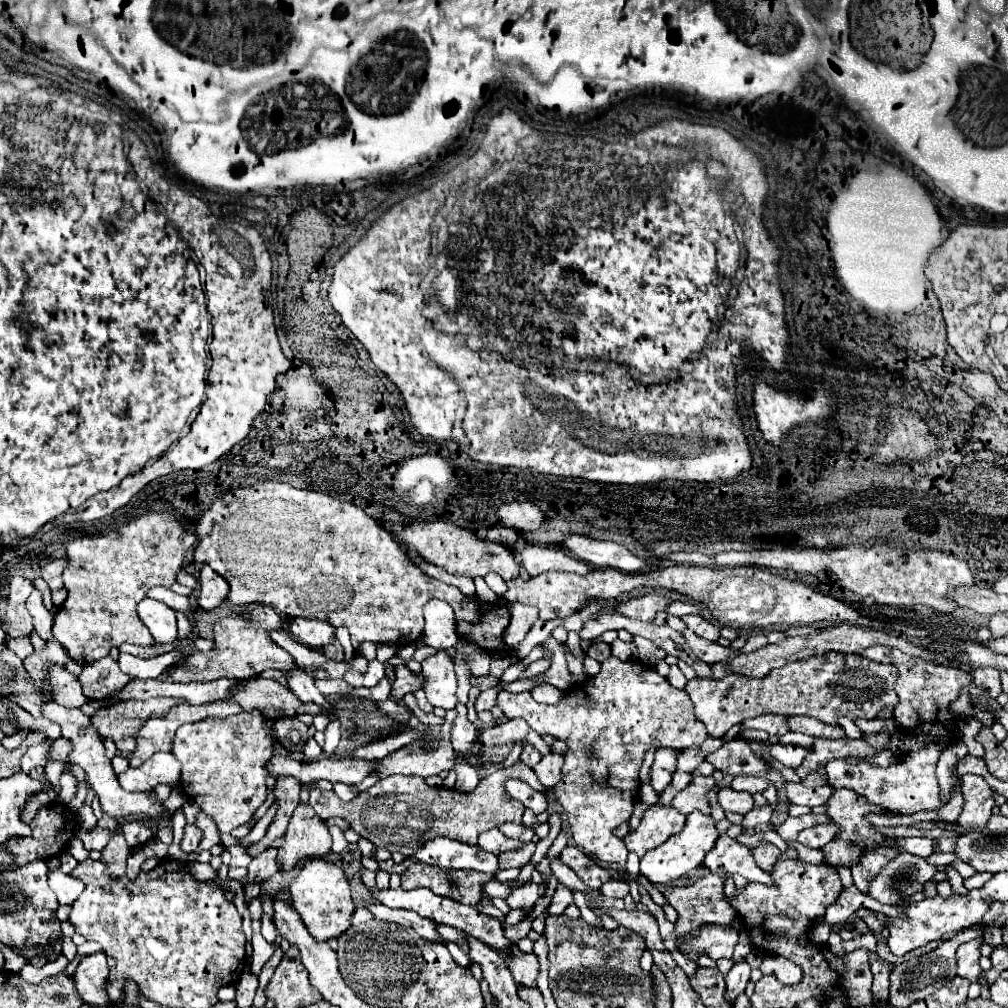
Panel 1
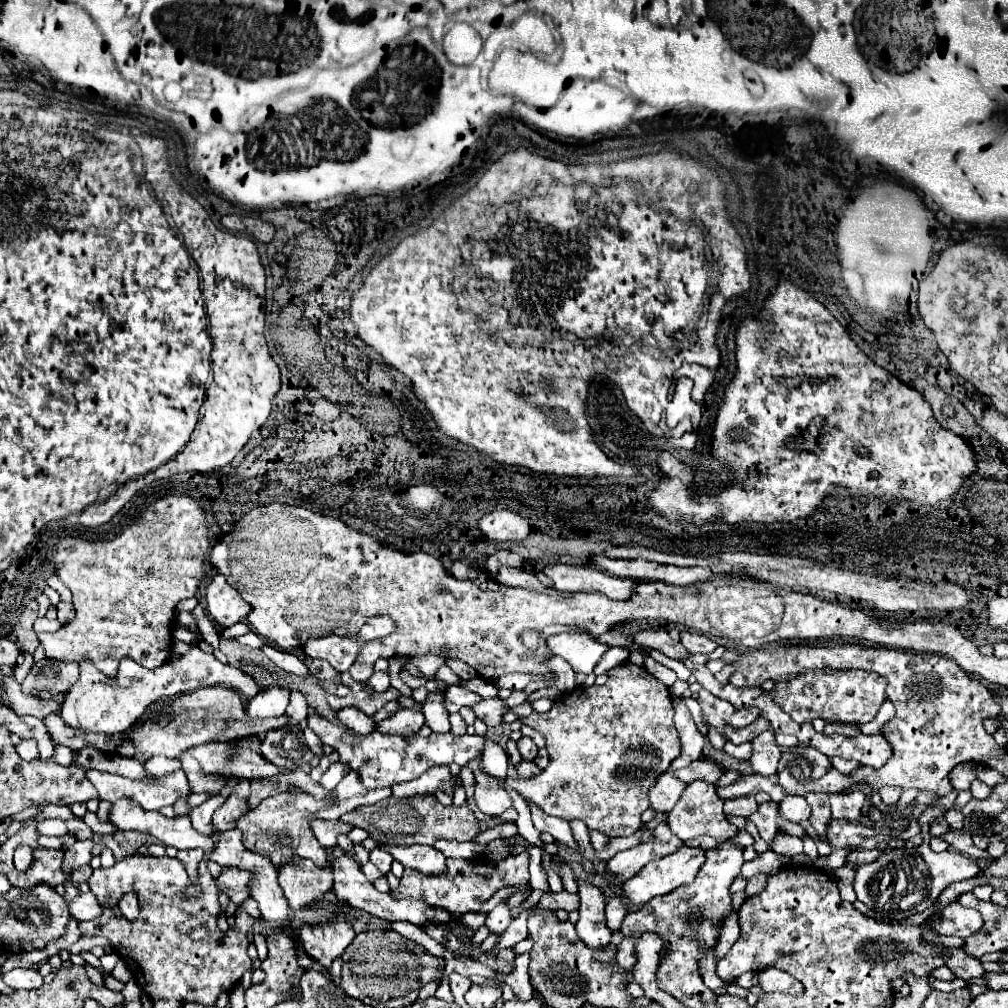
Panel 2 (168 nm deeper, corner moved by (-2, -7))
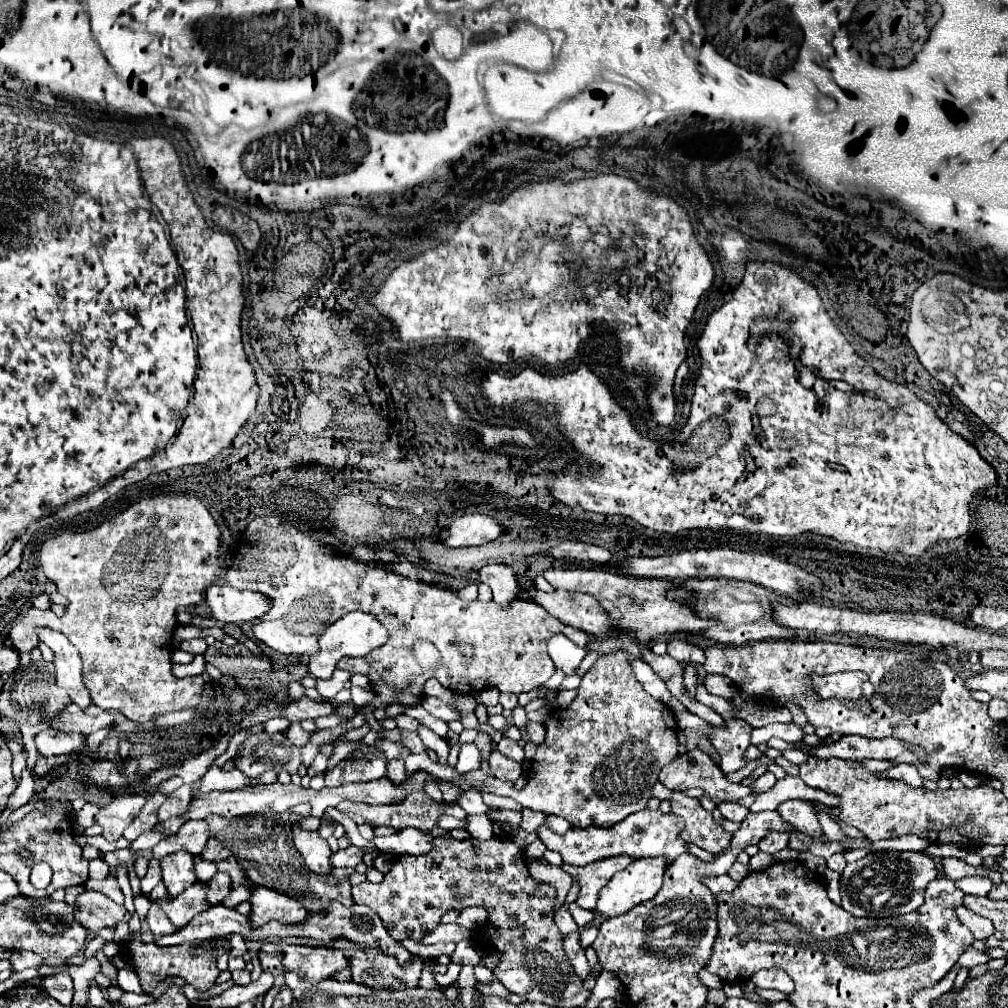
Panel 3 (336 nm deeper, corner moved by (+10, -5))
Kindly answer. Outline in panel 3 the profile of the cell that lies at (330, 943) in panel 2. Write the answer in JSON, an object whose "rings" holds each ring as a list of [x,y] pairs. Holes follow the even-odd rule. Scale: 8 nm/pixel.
{"rings":[[[288,945],[282,949],[288,971],[300,971],[306,979],[318,983],[328,979],[334,971],[348,965],[342,949],[334,947],[310,947],[310,945]]]}

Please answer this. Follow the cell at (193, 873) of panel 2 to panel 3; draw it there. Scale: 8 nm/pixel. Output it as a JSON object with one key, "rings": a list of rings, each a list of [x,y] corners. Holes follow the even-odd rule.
{"rings":[[[176,851],[162,859],[162,879],[170,897],[184,893],[184,889],[196,881],[194,859],[186,851]]]}

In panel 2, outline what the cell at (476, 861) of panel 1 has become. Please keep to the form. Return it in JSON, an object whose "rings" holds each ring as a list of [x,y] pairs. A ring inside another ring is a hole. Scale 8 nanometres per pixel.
{"rings":[[[378,845],[388,851],[404,867],[418,869],[426,875],[440,875],[446,871],[446,857],[430,845]]]}

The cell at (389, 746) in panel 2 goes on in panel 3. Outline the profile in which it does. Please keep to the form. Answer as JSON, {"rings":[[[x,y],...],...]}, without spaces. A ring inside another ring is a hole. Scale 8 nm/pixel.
{"rings":[[[374,745],[360,747],[352,753],[352,757],[340,761],[332,771],[326,773],[326,787],[338,787],[350,781],[382,779],[386,775],[386,765],[388,761]]]}

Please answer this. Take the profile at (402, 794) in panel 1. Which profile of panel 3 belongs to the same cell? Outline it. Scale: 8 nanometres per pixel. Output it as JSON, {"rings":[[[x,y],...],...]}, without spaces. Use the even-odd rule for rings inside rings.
{"rings":[[[416,791],[414,795],[406,797],[402,803],[396,803],[396,805],[358,805],[358,803],[350,803],[350,801],[342,801],[336,805],[338,811],[346,813],[354,823],[362,825],[362,823],[368,823],[372,827],[378,827],[378,825],[388,825],[392,827],[394,831],[402,831],[406,827],[414,827],[414,829],[420,829],[420,831],[432,831],[436,825],[438,825],[438,819],[440,815],[452,815],[452,817],[466,817],[466,813],[456,805],[456,803],[434,803],[424,791]]]}

